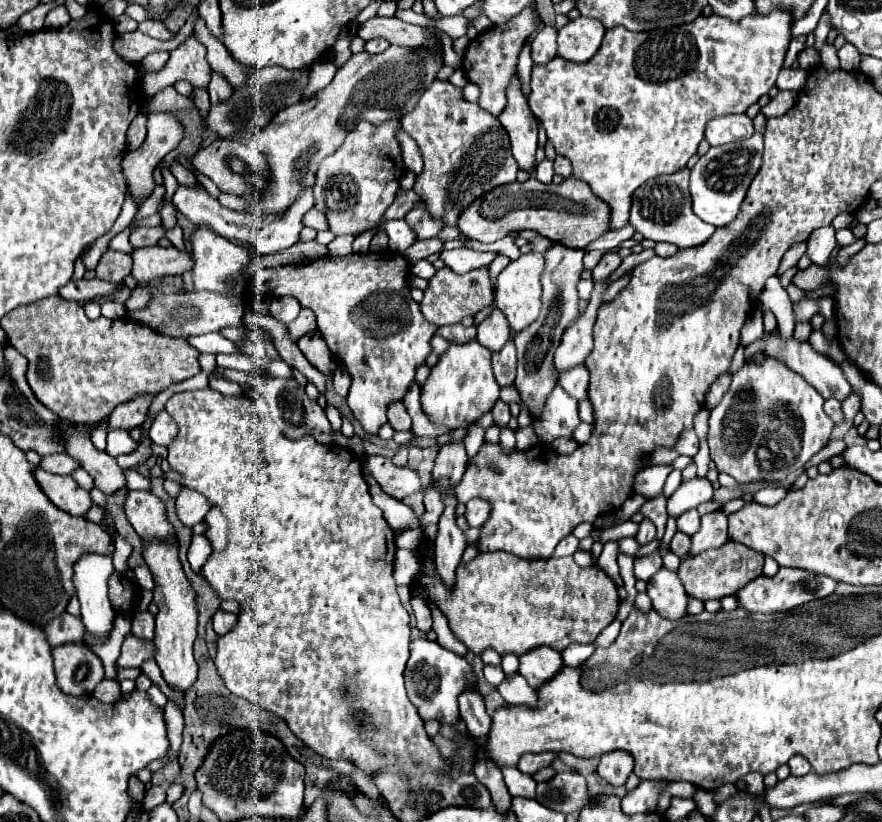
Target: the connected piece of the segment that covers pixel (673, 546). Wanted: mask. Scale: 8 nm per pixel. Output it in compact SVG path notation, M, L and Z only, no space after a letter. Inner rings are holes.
M676 532L672 542L670 542L670 550L678 556L678 558L686 558L688 550L690 550L690 536L686 536L684 532Z

